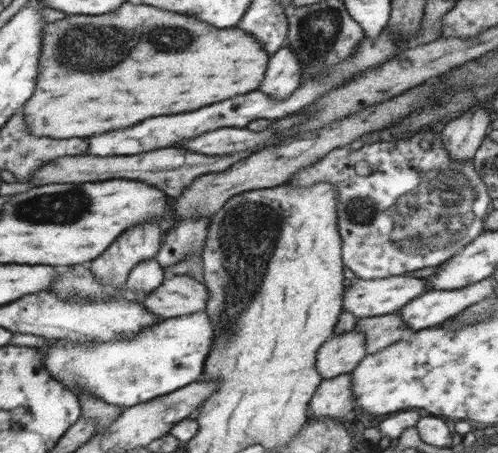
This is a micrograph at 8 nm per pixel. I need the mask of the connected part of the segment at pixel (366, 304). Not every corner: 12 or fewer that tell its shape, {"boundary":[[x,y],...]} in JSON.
{"boundary":[[403,275],[355,279],[343,309],[356,318],[388,314],[425,293]]}

